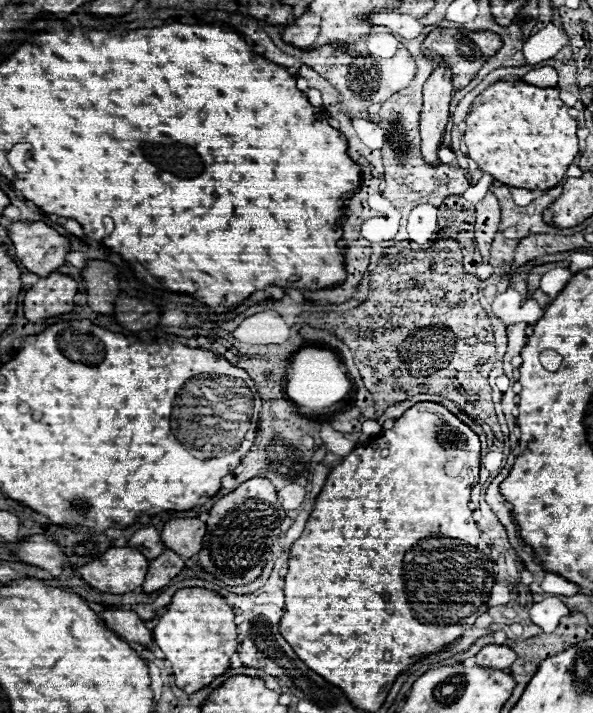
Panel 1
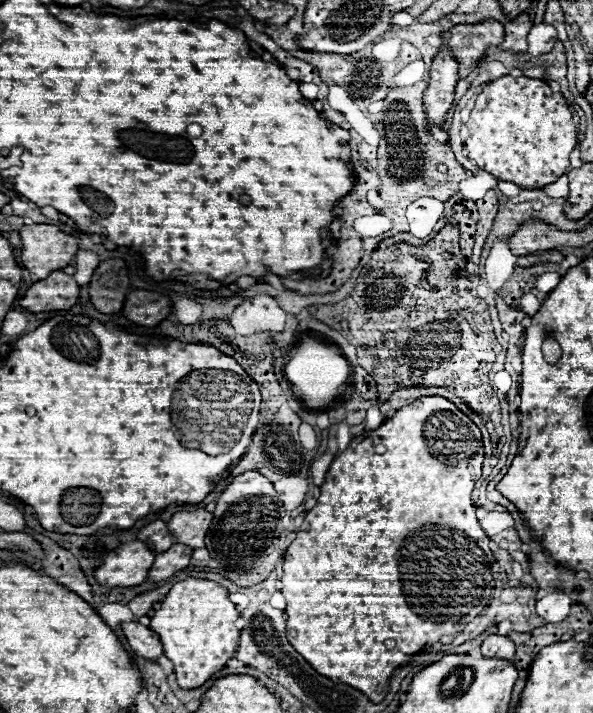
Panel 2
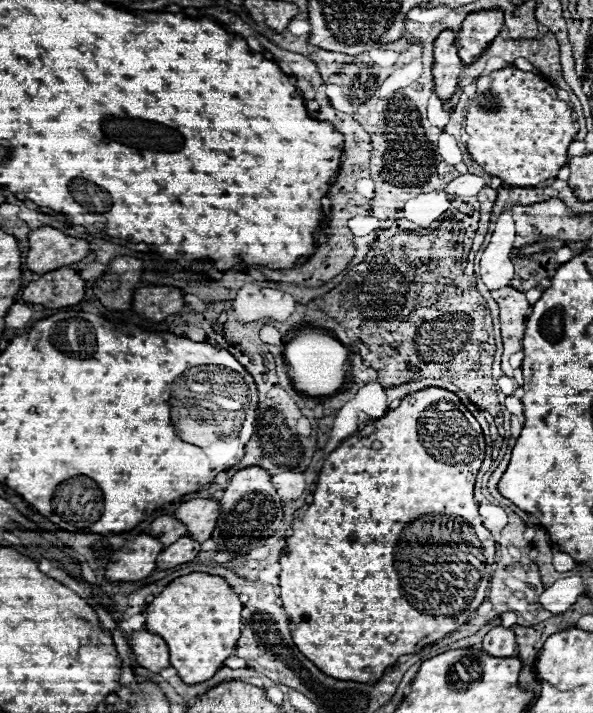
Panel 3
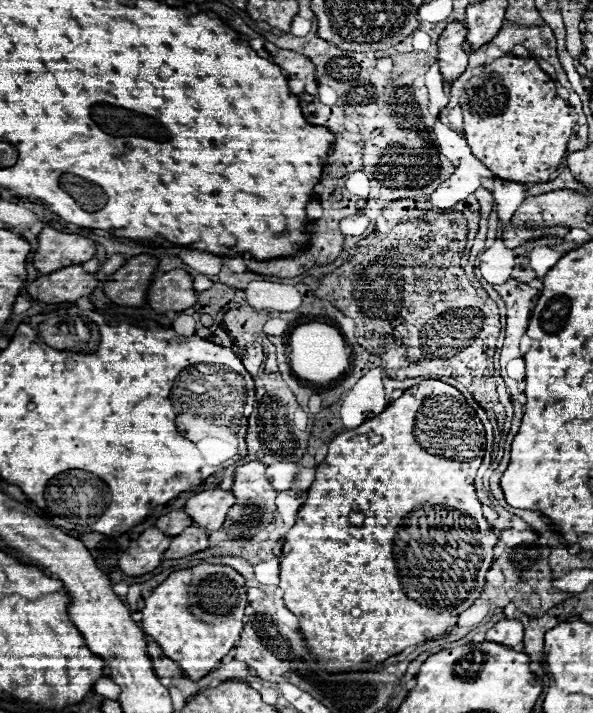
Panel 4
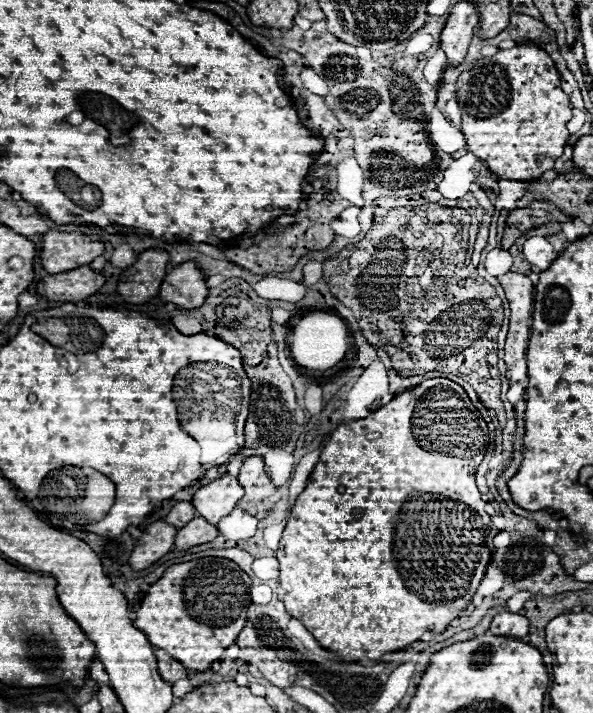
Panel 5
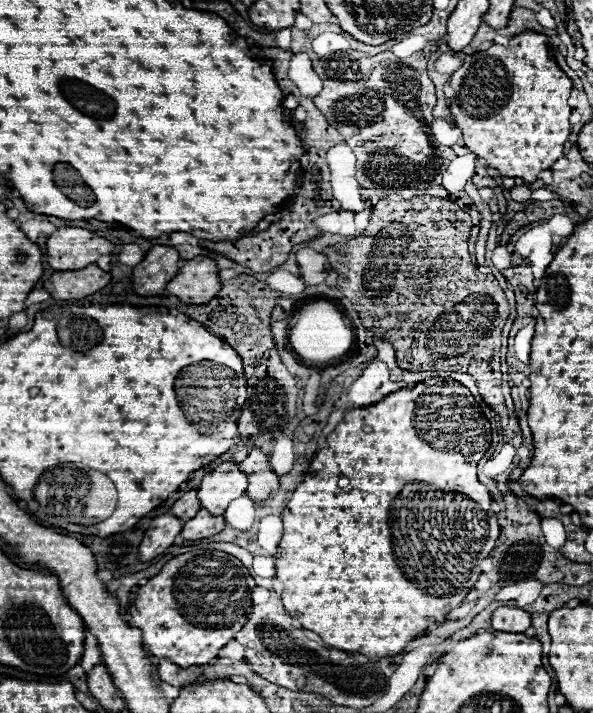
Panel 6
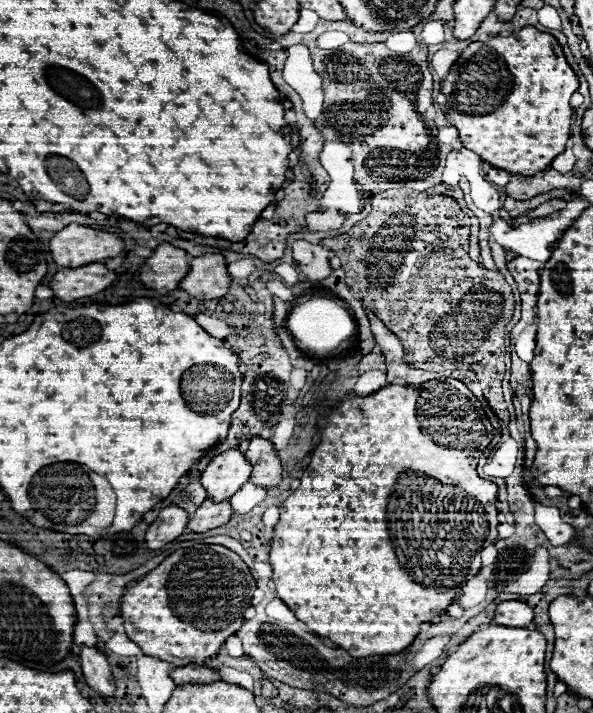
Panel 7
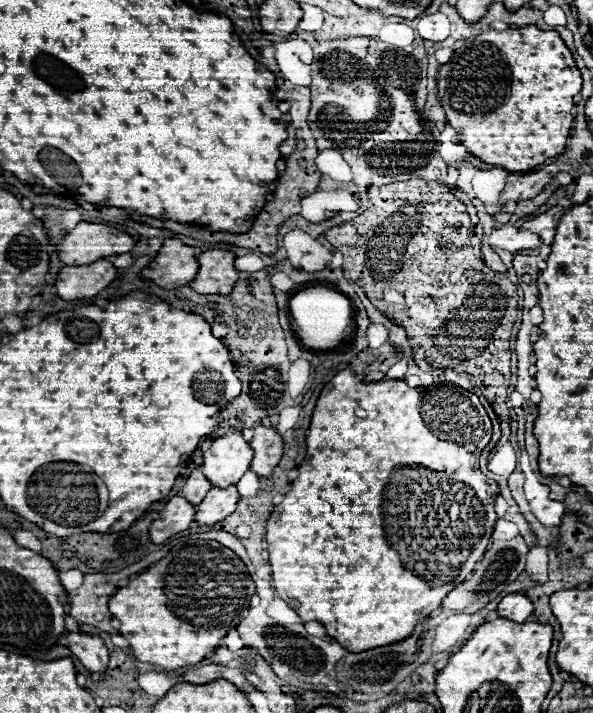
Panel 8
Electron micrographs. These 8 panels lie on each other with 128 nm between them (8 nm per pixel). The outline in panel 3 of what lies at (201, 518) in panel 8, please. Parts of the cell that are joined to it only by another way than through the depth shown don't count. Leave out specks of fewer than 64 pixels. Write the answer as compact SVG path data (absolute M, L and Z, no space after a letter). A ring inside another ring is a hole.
M182 536L180 540L176 540L172 546L164 548L156 560L156 566L166 570L166 568L174 568L178 564L186 564L192 562L200 552L200 544L196 540L192 540L190 536Z

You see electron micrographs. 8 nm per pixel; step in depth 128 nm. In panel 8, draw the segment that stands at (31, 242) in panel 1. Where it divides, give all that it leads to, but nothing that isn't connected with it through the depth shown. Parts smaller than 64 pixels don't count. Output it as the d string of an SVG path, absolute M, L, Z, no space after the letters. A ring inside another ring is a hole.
M80 222L74 230L70 230L62 240L60 244L56 246L58 250L58 256L64 264L68 266L84 266L84 262L96 262L100 258L106 258L106 256L116 256L116 254L126 254L130 252L134 246L134 238L116 230L116 228L110 228L110 226L102 226L102 224L92 224L92 222Z

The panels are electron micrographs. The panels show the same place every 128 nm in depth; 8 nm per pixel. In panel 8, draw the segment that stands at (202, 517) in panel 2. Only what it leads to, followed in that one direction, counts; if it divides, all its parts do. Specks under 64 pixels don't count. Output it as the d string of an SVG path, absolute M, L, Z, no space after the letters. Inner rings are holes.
M238 430L216 438L210 450L204 452L204 464L200 470L212 486L228 488L240 482L252 462L252 448L244 442Z

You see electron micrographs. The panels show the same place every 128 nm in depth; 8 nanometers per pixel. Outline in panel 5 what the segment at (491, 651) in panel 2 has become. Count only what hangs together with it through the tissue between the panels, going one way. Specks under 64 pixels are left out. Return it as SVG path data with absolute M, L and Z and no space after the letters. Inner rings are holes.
M500 612L498 616L494 616L490 632L494 636L508 636L508 638L522 640L528 634L528 626L530 622L524 616L512 612Z

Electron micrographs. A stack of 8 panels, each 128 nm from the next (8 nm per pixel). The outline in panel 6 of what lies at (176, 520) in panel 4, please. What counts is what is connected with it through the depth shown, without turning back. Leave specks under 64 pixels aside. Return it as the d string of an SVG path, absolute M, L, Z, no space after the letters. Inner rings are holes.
M196 490L186 492L186 494L170 508L170 512L172 512L176 518L180 518L182 522L190 520L198 510L200 510L200 502L198 502L198 496L196 496Z

